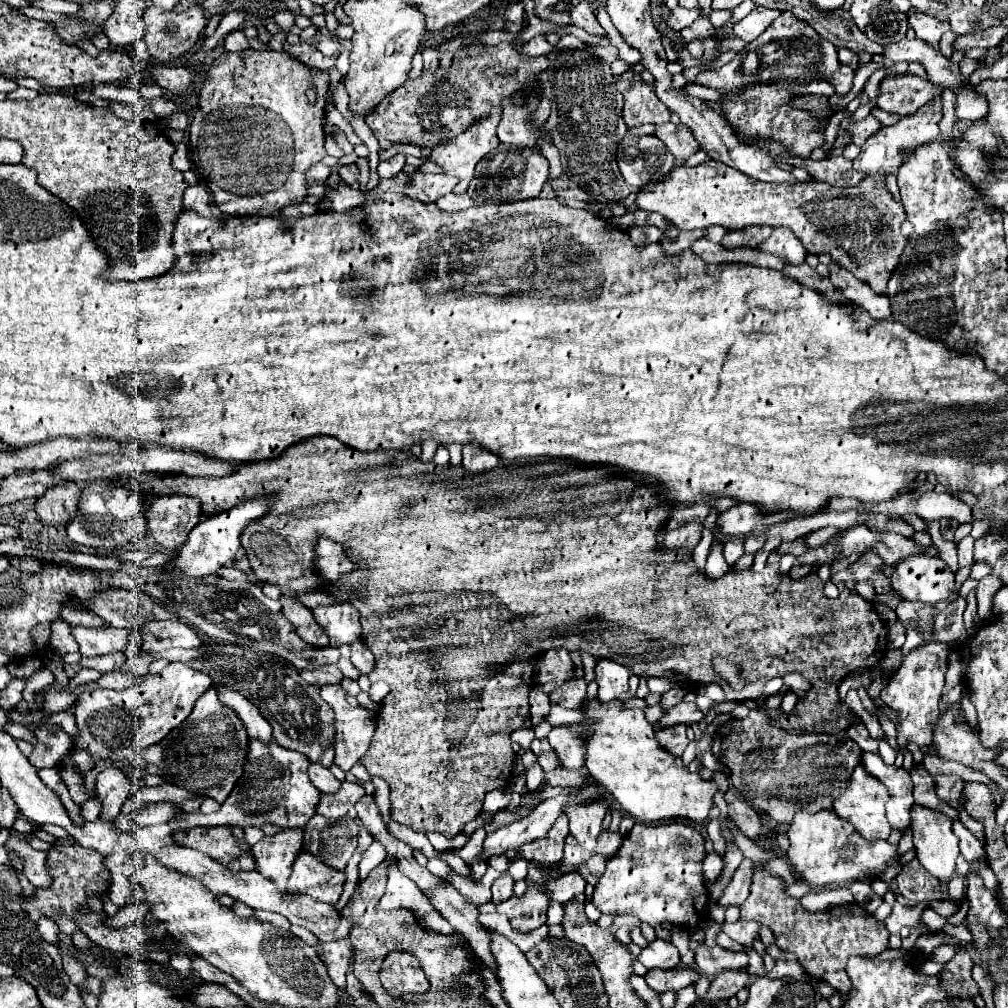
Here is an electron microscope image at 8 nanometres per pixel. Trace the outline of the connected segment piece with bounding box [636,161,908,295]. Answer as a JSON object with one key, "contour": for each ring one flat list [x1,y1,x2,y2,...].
{"contour":[[704,161,698,167,678,167,672,169,666,179,660,183,648,185,646,191,642,191,636,197,636,205,644,211,660,213,664,219,674,223,680,231,694,231,694,229,706,229,710,225,720,225,728,231,744,229,748,225,770,225,770,227,788,227,804,245,806,253,812,255,830,255,832,261,838,267,844,267,854,273,860,281,868,283,874,293,888,295,888,281,892,273,898,269,902,261,904,247,908,243,908,237,900,233,900,225,906,219,904,205,896,201,884,181,884,175,874,175,862,179,854,187,832,187,828,183,794,183,794,185,776,185,776,183,760,183,742,171,736,171,720,161]]}

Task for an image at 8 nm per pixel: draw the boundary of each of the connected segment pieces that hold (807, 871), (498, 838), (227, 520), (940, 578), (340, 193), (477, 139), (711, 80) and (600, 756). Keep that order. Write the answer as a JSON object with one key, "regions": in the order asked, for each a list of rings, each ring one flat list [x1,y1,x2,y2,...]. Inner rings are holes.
{"regions":[[[822,809,818,813,808,813,808,811,798,811,790,823,790,847,786,851,788,861,794,865,794,869,798,871,798,877,802,881,806,881,812,887,824,887,824,885,835,884,840,887,848,888,852,879,853,872,865,873,870,871,872,867,878,869,882,865,886,865,886,861,896,853,896,847,890,845,888,841,866,841,854,827,852,823,848,823,846,819,840,819,832,809],[856,857,862,857,862,866,856,862]],[[592,785,592,787,586,787,584,791,580,791,578,795,558,795,558,797,546,799,544,803,540,803,540,807,536,807,536,811,528,819,504,825,504,827,496,829,494,833,486,835,480,859,486,861,488,857,502,855,502,853,512,851,528,841,538,839,540,835,544,835,544,831,548,831,548,827,552,827,552,823,556,821,556,817,560,815,564,805,586,803,592,799,608,799,608,793,604,789,600,789,598,785]],[[258,499,258,501,246,501,244,505,232,507,230,511,224,511,220,515,208,517,204,521,200,521,188,535,188,541,184,543,184,547,180,549,178,557,174,559,174,563,170,565,170,573,172,575,192,575,192,577,204,577,210,575,214,571,218,571,220,567,224,567,226,563,232,563,238,549,242,547,240,543,240,535,244,533,244,529,250,523,260,521,262,517,266,517,270,513,270,505,272,499]],[[908,557,894,567,892,587,908,601,936,605,956,591,954,573,940,557]],[[340,183,338,189,328,191,328,197,330,197,332,209,334,211,340,211,340,213,346,213,346,211,352,211,356,207,366,205,364,193,360,189,352,189,352,187,344,185,344,183]],[[502,105,492,107,492,117,484,117,482,121,472,123,464,133,456,135,456,137,448,139,446,143,442,143,442,145,438,145,438,147,432,149,432,157,430,157,430,159,432,159,434,163,442,165,446,175,456,175,456,177,460,177,460,183,458,183,458,187,454,189,454,193,460,195,460,193,464,193,464,191,468,189,468,185,470,185,470,181,472,181,472,177,474,177,474,167,488,155,488,151,494,151,494,149,500,145,500,141,496,139,496,127,498,127,498,123,500,123,502,109,504,109]],[[750,45,744,51,740,51,734,57,734,61,720,67,718,71,700,71,698,77,694,79,694,83,696,85,706,85,706,87,722,87,722,89,732,89,732,87,746,85,746,81,742,79,742,61,744,61,746,53,750,53]],[[598,699,586,701,584,707,596,717,596,723,586,727,586,769,626,813,644,823,666,819,690,819,696,823,708,821,708,813,714,807,712,797,718,791,718,785,714,781,704,781,698,773,690,773,680,757,672,757,664,751,642,709,626,709,622,701,604,705]]]}

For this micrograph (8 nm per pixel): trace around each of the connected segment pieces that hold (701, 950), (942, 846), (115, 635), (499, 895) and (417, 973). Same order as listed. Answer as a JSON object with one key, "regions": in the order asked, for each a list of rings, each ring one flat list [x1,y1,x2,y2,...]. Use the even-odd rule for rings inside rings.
{"regions":[[[698,945,696,947,696,965,706,975,718,975,726,969,740,969,748,965,748,955,742,951,730,951,720,945]],[[916,803,910,807,910,817,912,817,912,835,914,835,914,849,916,849,918,861,936,879,950,881,954,877,956,857,960,855,958,837,952,833,952,819,940,811,934,811]],[[72,625,72,635,80,645,80,653,86,657,98,657,114,651,124,651,128,645,128,629,114,627,76,627]],[[504,871,494,883,492,883,492,903,502,903,512,897,512,887,514,879,510,877,508,871]],[[391,952,380,969,380,983,394,999,404,993,428,991,428,981,418,961,407,952]]]}

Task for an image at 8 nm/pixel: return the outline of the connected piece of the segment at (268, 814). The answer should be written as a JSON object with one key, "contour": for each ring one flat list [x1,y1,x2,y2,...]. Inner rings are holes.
{"contour":[[250,737,248,757,244,763,244,773,240,781,234,785,228,799,222,803,218,813,182,813,180,819,170,821,170,827,176,831,178,827,194,827,194,825,240,825,240,827,262,827,266,823,276,827,304,827,308,819,316,815,316,803,320,799,320,791,312,787,308,779,310,761,298,751,290,751,280,747,276,741,262,743]]}

